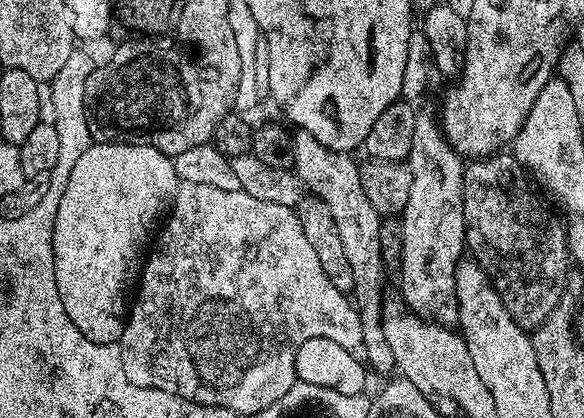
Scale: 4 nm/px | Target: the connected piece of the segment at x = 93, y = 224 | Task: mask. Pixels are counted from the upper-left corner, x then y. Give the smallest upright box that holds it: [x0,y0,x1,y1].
[53,142,180,345]

